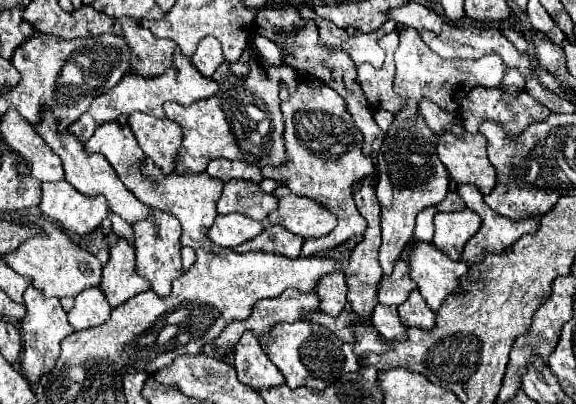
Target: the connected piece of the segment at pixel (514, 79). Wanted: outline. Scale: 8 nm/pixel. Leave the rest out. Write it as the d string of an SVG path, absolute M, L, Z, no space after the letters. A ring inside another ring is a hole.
M506 69L506 77L500 81L498 87L515 96L524 91L524 77L516 69Z

